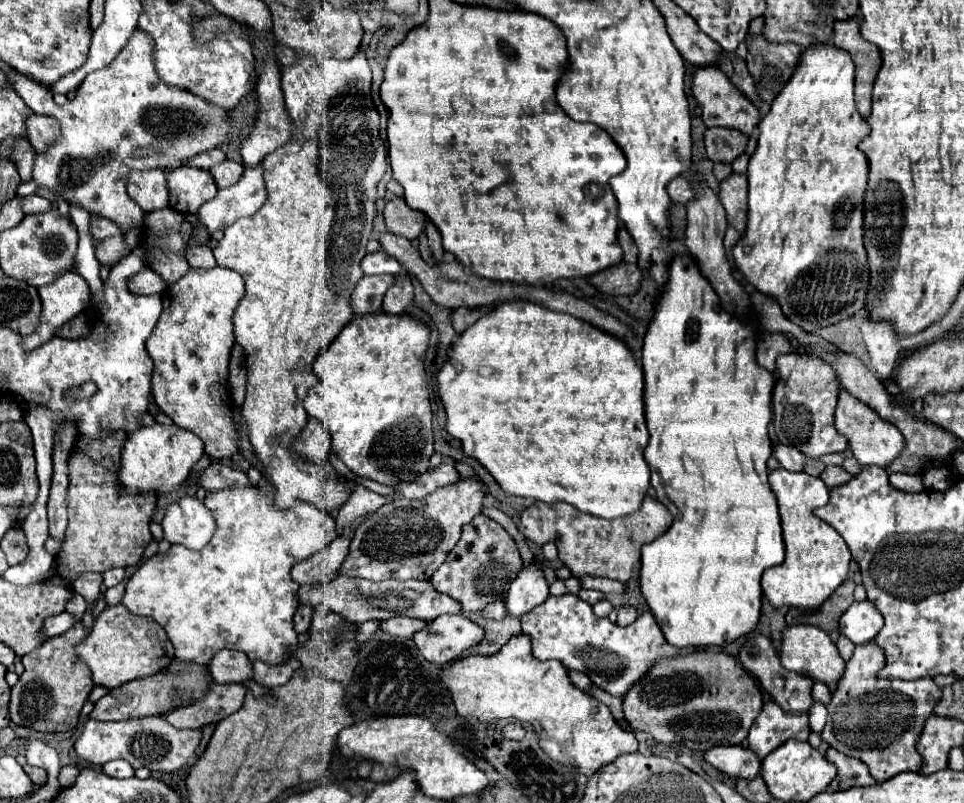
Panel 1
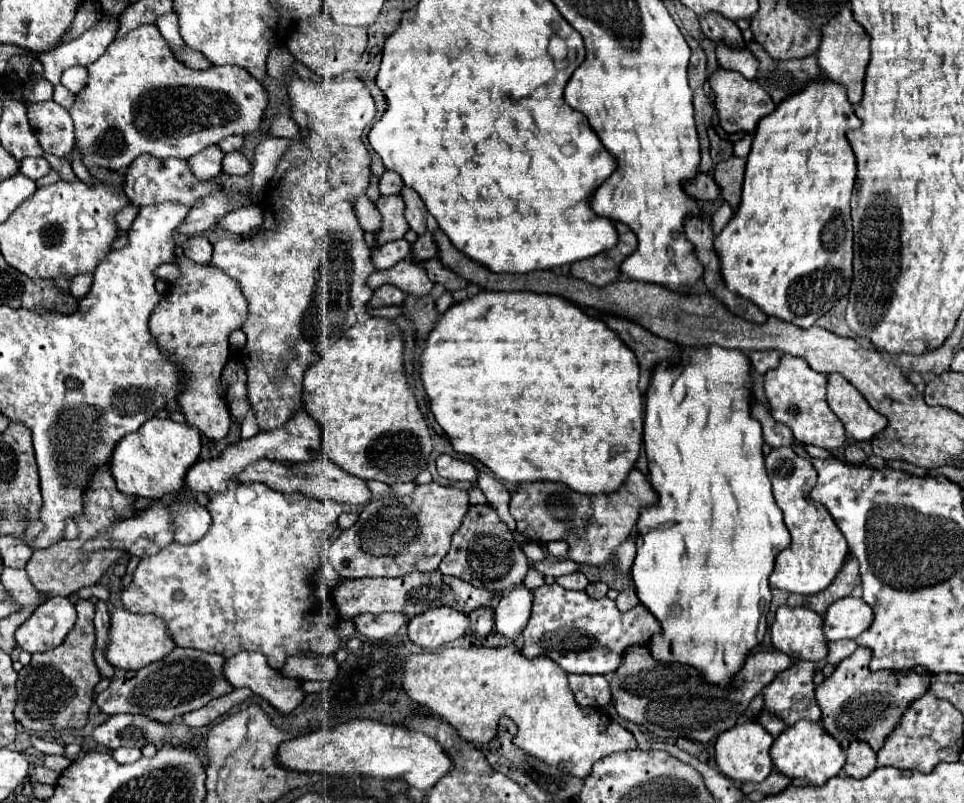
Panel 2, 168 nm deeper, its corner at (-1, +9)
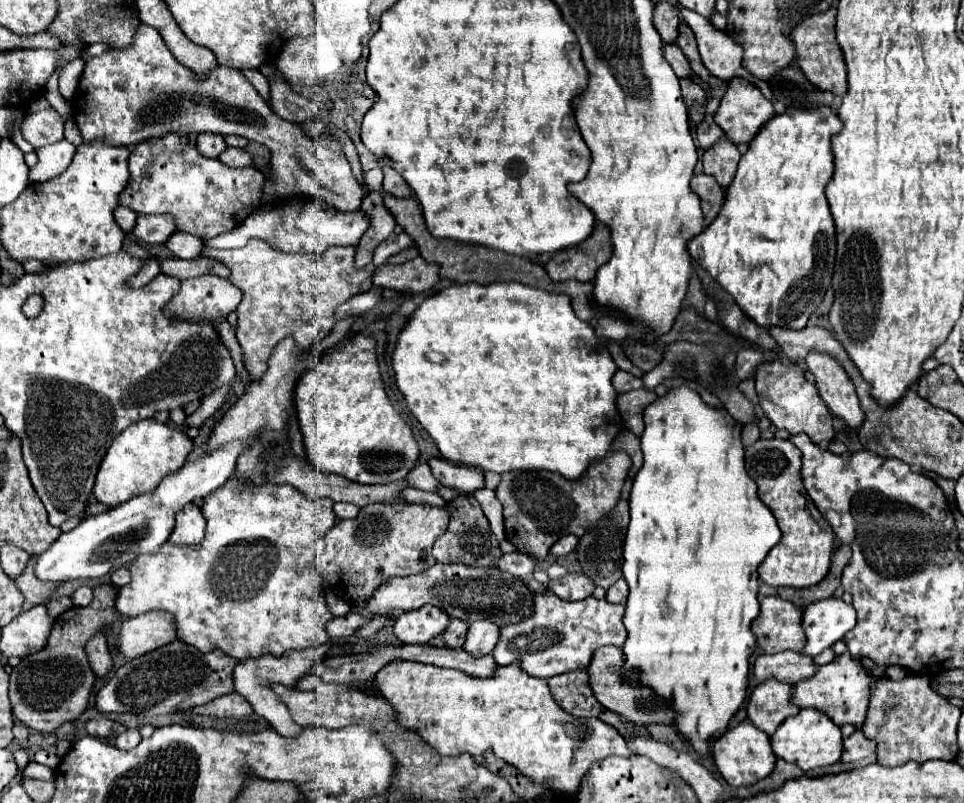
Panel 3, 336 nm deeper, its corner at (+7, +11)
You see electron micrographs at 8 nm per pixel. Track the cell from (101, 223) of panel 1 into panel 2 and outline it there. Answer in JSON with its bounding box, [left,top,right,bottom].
[114,204,138,232]

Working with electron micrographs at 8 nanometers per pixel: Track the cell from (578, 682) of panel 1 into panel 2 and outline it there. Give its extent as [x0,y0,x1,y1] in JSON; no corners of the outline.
[568,674,612,706]

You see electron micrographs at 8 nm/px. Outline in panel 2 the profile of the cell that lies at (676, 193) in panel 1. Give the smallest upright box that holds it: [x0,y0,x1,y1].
[684,172,720,202]

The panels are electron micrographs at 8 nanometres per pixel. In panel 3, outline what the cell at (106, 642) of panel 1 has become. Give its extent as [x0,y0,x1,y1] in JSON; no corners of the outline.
[120,612,176,660]

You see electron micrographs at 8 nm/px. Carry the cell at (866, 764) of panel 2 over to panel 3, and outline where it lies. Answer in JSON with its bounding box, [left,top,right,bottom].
[842,730,876,762]

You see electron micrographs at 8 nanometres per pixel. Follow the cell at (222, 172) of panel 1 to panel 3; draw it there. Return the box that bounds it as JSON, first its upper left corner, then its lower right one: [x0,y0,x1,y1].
[218,148,252,168]

